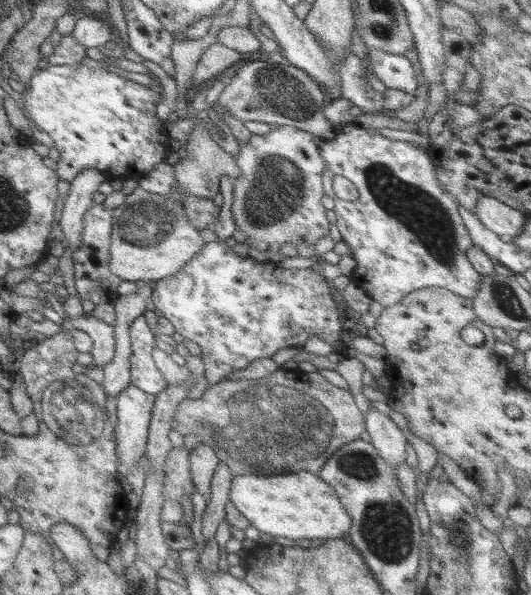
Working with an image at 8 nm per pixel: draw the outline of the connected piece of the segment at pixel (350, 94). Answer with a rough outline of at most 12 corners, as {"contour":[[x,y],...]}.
{"contour":[[349,53],[338,67],[341,97],[361,113],[378,114],[382,94],[361,79],[363,66]]}

